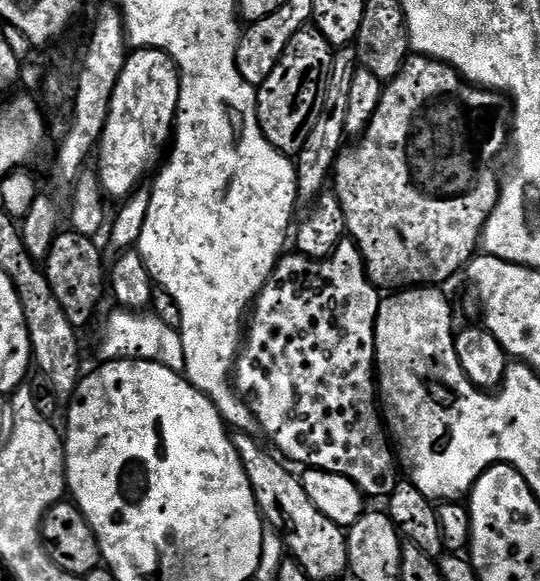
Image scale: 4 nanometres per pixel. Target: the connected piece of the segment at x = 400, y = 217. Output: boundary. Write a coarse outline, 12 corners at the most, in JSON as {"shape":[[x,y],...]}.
{"shape":[[412,56],[336,160],[381,291],[439,287],[498,204],[509,99]]}

